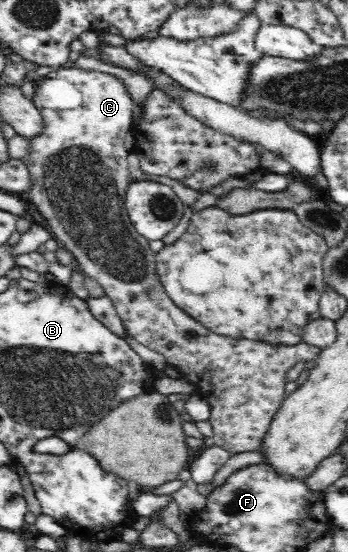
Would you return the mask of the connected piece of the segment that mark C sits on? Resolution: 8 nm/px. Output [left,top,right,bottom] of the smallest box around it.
[21,64,320,453]

